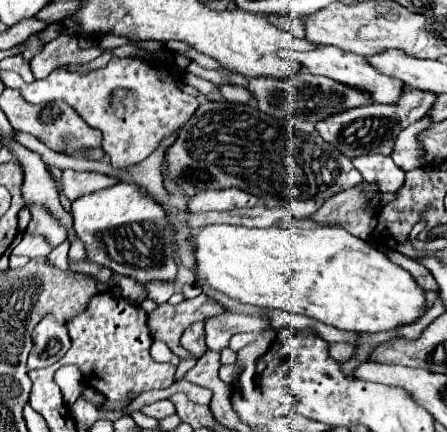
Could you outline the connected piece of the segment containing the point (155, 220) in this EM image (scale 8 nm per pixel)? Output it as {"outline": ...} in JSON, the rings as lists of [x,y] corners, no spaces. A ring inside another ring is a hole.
{"outline":[[[119,182],[105,190],[81,196],[71,202],[75,232],[85,244],[87,258],[113,272],[129,276],[141,284],[149,280],[175,280],[177,264],[173,260],[173,232],[165,210],[141,192],[137,184]]]}

